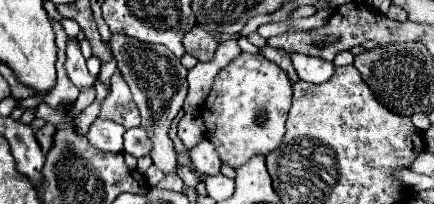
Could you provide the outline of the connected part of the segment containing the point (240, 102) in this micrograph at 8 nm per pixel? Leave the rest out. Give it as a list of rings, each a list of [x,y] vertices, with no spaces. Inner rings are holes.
[[[241,52],[217,74],[201,108],[207,138],[215,144],[219,158],[233,168],[239,168],[239,164],[245,164],[251,156],[275,150],[285,132],[291,100],[291,80],[277,64],[271,64],[261,54]]]

